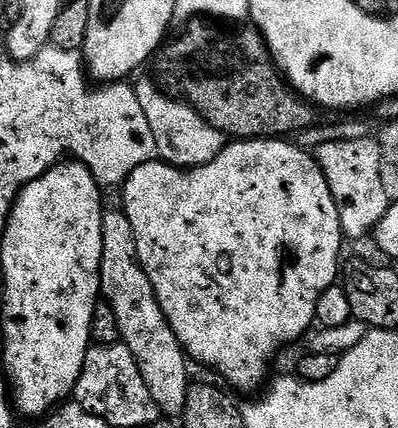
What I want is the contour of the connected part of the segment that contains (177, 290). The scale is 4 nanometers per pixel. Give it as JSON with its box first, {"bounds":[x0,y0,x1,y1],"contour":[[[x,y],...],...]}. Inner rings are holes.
{"bounds":[120,139,344,390],"contour":[[[238,139],[219,151],[216,159],[198,165],[195,169],[180,169],[177,165],[167,165],[161,159],[144,163],[130,173],[128,183],[121,186],[120,192],[122,192],[121,208],[129,213],[128,223],[132,223],[138,262],[152,283],[154,298],[164,311],[176,339],[182,344],[182,352],[191,362],[199,361],[200,364],[215,369],[227,381],[225,384],[231,390],[258,388],[261,390],[267,380],[266,372],[270,369],[270,360],[285,345],[290,345],[298,339],[300,341],[311,332],[315,324],[316,303],[320,303],[320,295],[324,295],[324,291],[335,285],[340,277],[338,260],[342,257],[344,234],[340,215],[336,211],[336,199],[332,199],[328,179],[317,160],[301,145],[290,139]]]}

